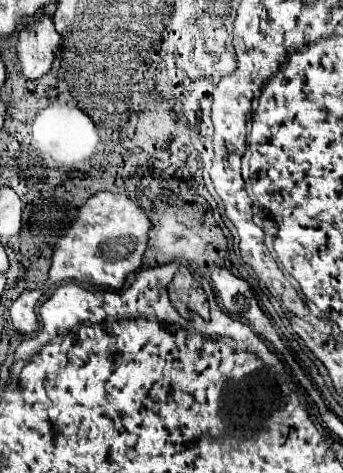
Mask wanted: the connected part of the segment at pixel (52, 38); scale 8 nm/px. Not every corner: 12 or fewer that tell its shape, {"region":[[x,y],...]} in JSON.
{"region":[[50,17],[22,27],[16,53],[22,75],[38,79],[52,67],[60,35]]}

